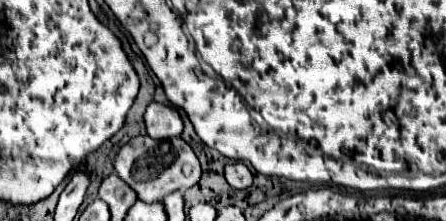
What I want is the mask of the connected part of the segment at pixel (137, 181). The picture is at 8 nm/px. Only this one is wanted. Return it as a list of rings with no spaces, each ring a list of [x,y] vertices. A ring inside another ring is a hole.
[[[149,136],[131,138],[127,144],[121,146],[115,158],[115,172],[129,188],[137,192],[137,198],[147,204],[161,202],[163,196],[175,190],[187,190],[195,186],[201,178],[199,160],[191,150],[191,146],[181,138],[165,138],[165,140],[153,140]]]

